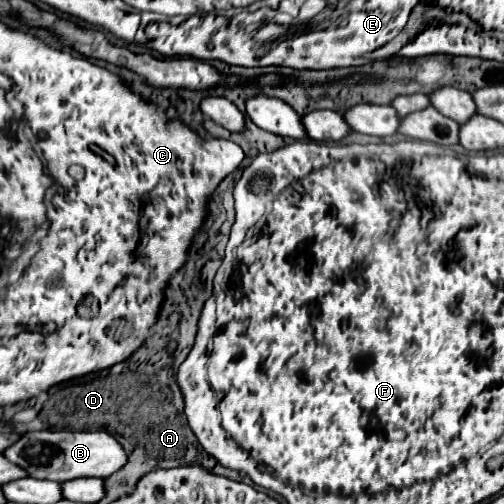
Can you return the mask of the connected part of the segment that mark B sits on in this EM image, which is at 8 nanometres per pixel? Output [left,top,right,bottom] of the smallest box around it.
[4,431,128,481]

